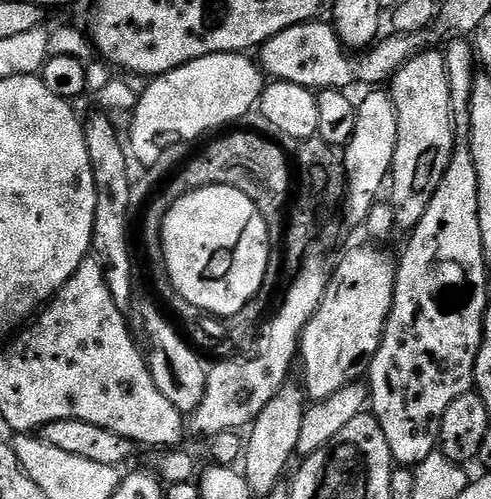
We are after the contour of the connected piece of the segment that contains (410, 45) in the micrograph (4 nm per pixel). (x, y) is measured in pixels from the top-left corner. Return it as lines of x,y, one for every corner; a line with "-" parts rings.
314,21
311,23
300,23
291,25
291,29
283,29
283,33
275,33
266,43
262,43
259,48
259,66
270,80
283,83
294,83
303,85
310,89
349,89
352,83
373,83
369,85
385,85
392,80
393,74
403,66
408,59
426,50
426,36
420,35
399,35
390,34
390,39
382,38
361,53
350,53
341,43
341,38
337,35
337,30
333,28
332,22

